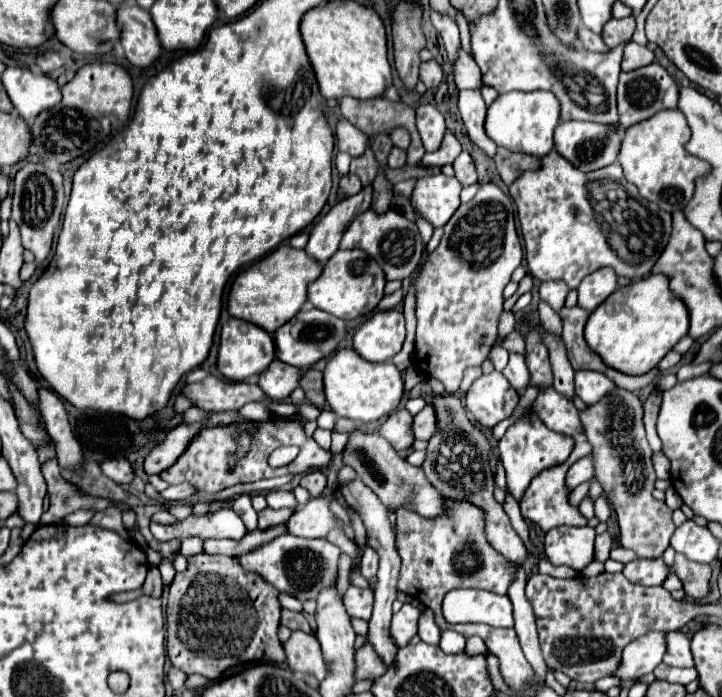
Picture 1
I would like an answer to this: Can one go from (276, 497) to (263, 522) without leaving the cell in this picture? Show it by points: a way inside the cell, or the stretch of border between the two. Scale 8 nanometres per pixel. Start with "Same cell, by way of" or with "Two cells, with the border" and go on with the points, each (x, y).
Two cells, with the border (268, 507), (272, 507), (275, 509), (290, 508), (291, 510), (295, 511)

